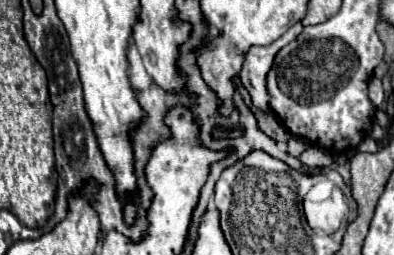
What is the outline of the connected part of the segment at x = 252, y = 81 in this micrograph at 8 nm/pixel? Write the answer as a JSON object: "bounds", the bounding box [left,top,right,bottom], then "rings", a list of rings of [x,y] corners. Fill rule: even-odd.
{"bounds":[240,23,304,113],"rings":[[[296,23],[280,39],[276,39],[276,43],[266,45],[266,47],[250,47],[250,51],[246,53],[246,61],[244,61],[240,79],[242,79],[242,85],[250,93],[254,107],[258,107],[262,113],[272,111],[268,107],[268,87],[266,87],[266,75],[268,75],[268,71],[272,67],[272,59],[276,57],[276,53],[284,45],[288,45],[292,39],[296,39],[302,29],[304,27],[300,23]]]}

